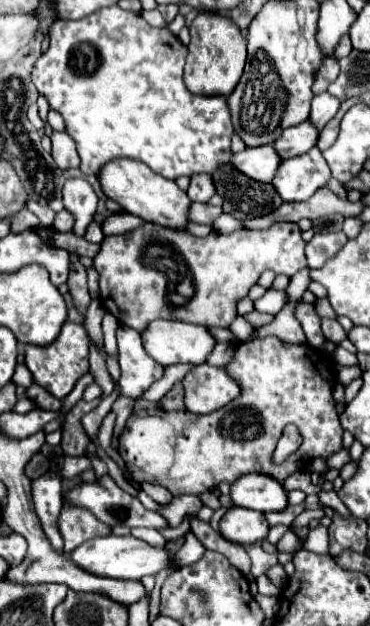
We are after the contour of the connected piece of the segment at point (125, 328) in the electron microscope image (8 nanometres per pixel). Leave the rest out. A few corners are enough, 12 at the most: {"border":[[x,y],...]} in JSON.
{"border":[[119,325],[119,397],[135,399],[163,377],[141,335]]}

